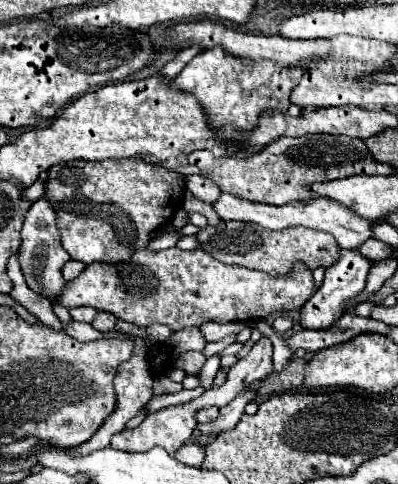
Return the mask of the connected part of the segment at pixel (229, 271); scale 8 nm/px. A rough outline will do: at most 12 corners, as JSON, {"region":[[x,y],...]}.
{"region":[[202,249],[92,263],[54,301],[172,331],[296,311],[296,261],[274,277]]}

